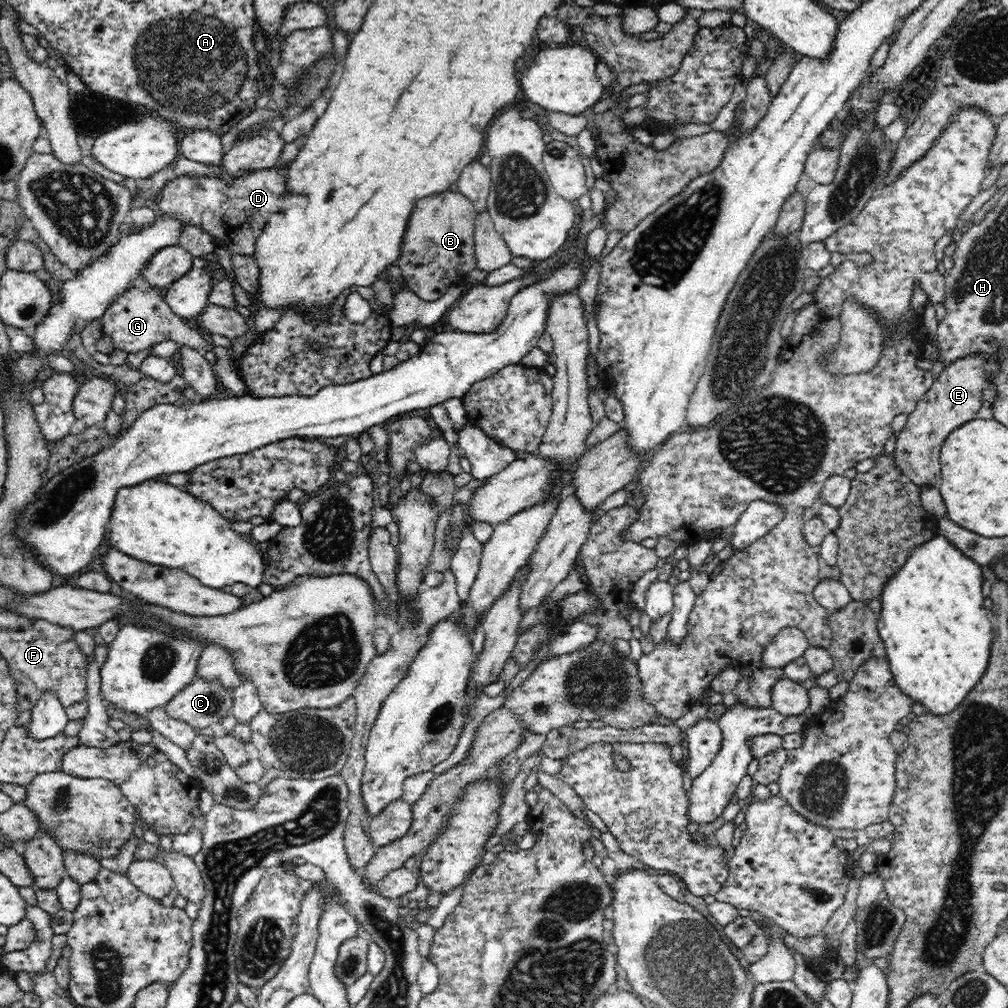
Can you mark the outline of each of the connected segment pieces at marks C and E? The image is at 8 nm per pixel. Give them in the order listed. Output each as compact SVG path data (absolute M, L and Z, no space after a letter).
M195 678L188 686L185 686L168 704L165 706L166 713L174 720L184 720L194 729L206 729L212 724L216 724L230 714L232 699L232 686L223 686L219 679Z
M976 353L975 356L959 358L951 365L945 366L944 370L938 374L932 388L927 390L916 408L908 415L907 422L897 436L895 451L892 454L895 465L908 478L911 478L912 482L920 487L934 487L937 489L941 487L940 448L952 430L956 430L956 427L975 419L976 412L980 410L984 401L982 392L984 392L984 389L994 387L994 380L1001 372L1002 364L1002 357L996 353L991 357L984 357L984 353Z

